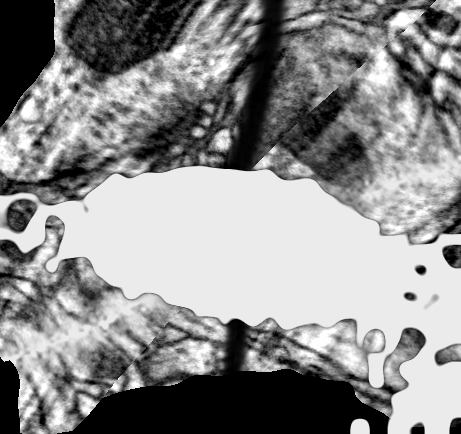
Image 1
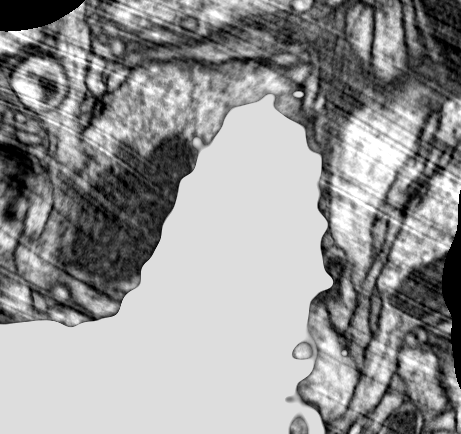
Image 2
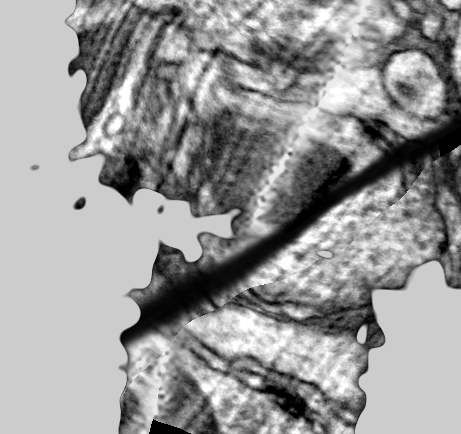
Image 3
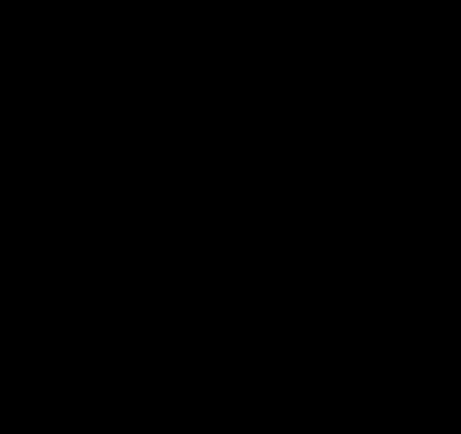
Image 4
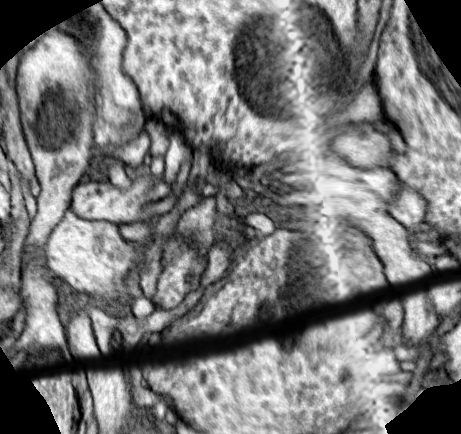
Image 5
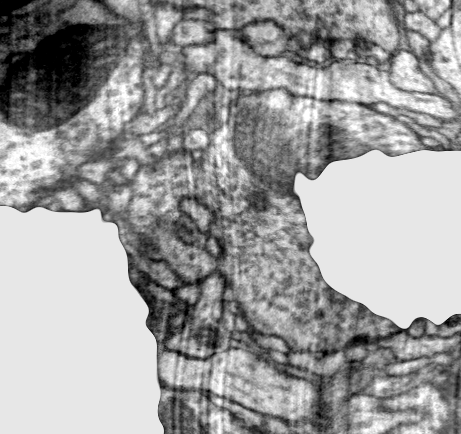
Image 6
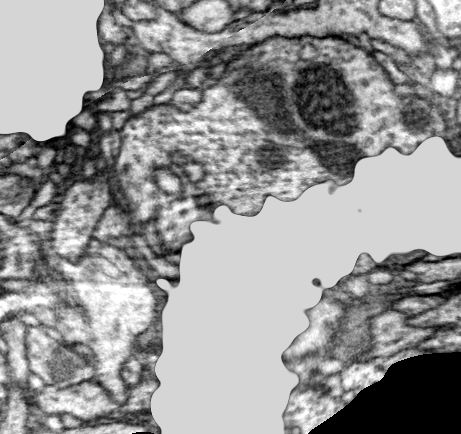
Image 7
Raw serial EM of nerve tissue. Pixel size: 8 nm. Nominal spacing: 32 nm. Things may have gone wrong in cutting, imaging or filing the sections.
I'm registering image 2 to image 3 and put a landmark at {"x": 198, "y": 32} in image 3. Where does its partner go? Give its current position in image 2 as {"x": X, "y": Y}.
{"x": 2, "y": 275}

